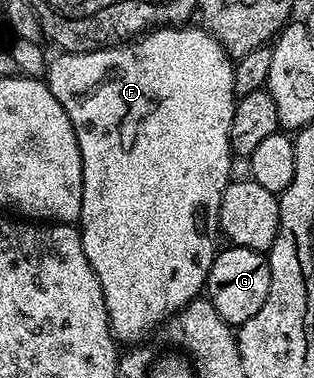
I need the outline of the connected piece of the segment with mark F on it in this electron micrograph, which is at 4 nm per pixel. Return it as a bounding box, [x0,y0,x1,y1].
[45,25,237,344]

